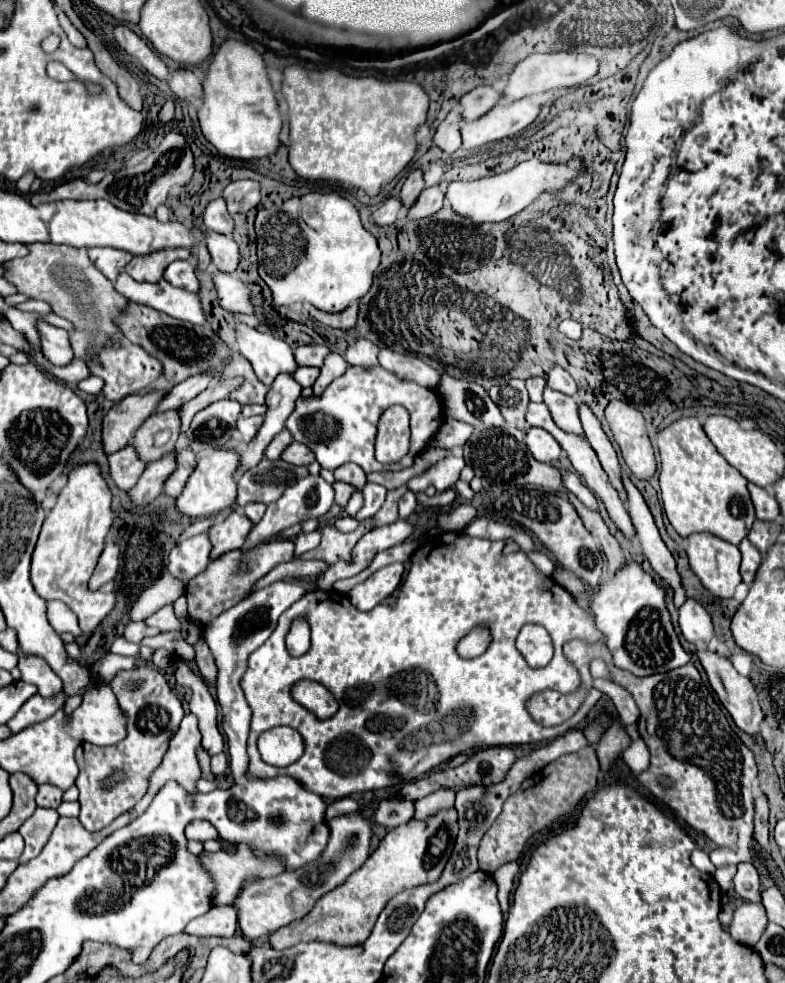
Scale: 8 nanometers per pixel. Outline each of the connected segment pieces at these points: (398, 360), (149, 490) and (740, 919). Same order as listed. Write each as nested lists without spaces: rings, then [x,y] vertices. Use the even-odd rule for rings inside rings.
[[[382,348],[378,354],[378,362],[396,372],[398,376],[404,376],[408,380],[418,382],[420,386],[430,386],[430,388],[438,388],[440,382],[440,372],[434,370],[430,364],[426,364],[424,360],[420,360],[414,354],[402,354],[402,352],[394,352],[388,348]]]
[[[168,454],[152,464],[146,466],[146,470],[142,472],[140,480],[136,482],[134,488],[128,490],[128,498],[132,504],[136,506],[146,506],[150,504],[156,496],[162,494],[162,488],[164,488],[164,482],[166,478],[172,474],[172,470],[176,468],[176,460],[174,460],[174,454]]]
[[[738,906],[730,924],[730,934],[742,944],[756,944],[766,928],[766,922],[764,906]]]

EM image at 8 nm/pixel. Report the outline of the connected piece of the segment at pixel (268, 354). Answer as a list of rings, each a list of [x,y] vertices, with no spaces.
[[[242,322],[236,324],[236,348],[250,360],[254,372],[266,386],[270,386],[280,372],[292,374],[298,368],[286,340],[264,334]]]

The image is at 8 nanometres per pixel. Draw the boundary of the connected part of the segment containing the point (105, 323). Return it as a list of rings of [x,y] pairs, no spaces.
[[[50,242],[30,244],[26,248],[26,256],[2,264],[6,266],[6,280],[16,286],[18,294],[48,302],[58,316],[74,324],[74,334],[70,334],[74,356],[84,360],[86,352],[90,352],[92,360],[98,362],[96,358],[102,346],[120,346],[124,334],[116,320],[126,312],[128,300],[114,292],[114,284],[106,280],[100,270],[96,270],[88,258],[88,248],[72,248]]]

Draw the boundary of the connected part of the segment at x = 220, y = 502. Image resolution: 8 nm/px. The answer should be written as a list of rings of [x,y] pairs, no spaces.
[[[216,450],[210,456],[200,456],[196,460],[196,468],[188,478],[182,494],[174,500],[176,510],[188,518],[208,518],[222,510],[228,510],[236,504],[236,468],[240,460],[238,454],[232,450]]]

